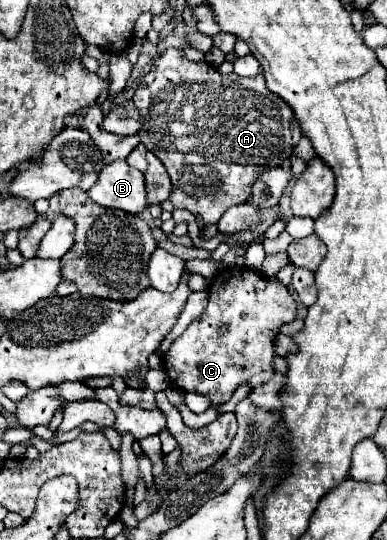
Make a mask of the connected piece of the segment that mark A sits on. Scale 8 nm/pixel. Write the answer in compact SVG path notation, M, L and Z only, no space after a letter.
M169 49L155 59L153 69L135 89L133 103L141 113L141 141L155 153L155 157L159 157L171 177L173 191L169 201L173 207L201 215L205 225L217 223L231 205L245 203L257 175L279 167L289 159L293 147L301 139L301 127L293 109L279 99L279 95L267 91L261 73L255 77L239 77L237 73L221 75L217 67L207 61L185 59L179 49Z

